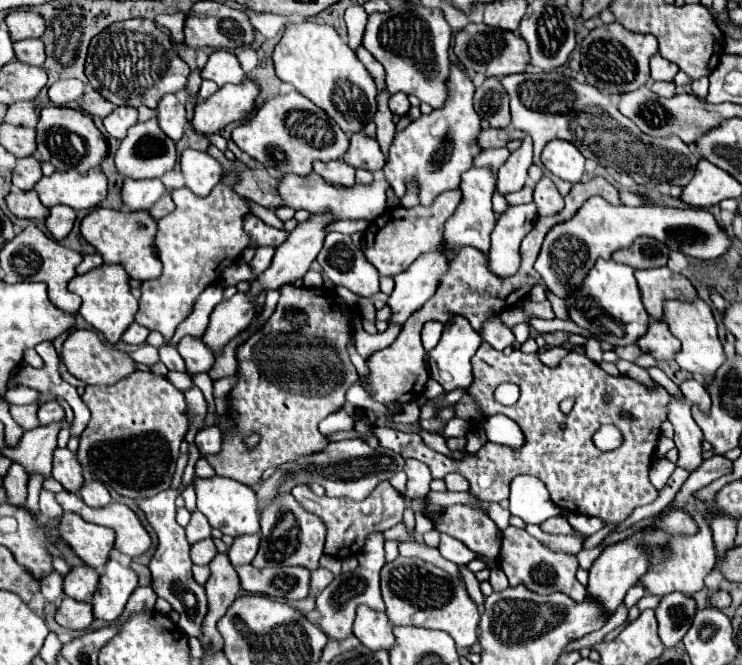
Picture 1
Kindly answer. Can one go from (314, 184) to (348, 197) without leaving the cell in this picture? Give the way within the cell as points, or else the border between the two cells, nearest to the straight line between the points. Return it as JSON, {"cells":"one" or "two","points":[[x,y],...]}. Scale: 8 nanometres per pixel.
{"cells":"one","points":[[331,194]]}

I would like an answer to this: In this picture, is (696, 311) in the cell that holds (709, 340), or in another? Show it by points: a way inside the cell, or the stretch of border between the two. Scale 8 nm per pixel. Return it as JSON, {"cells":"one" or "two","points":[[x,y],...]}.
{"cells":"one","points":[[708,341]]}

